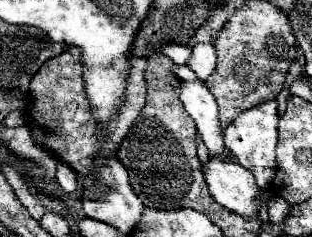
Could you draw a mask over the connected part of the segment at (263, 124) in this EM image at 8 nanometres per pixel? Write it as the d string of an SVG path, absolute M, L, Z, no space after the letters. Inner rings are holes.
M275 100L263 102L259 106L253 106L249 110L243 110L223 132L225 148L233 154L233 158L247 170L253 172L257 186L267 190L273 174L275 174L275 148L277 148L277 104Z

